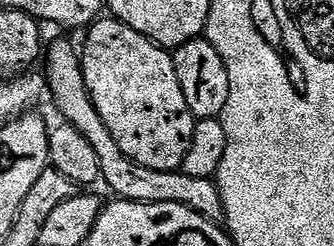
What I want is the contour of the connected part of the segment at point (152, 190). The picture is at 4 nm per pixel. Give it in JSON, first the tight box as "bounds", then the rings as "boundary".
{"bounds":[42,40,224,222],"boundary":[[[56,40],[52,45],[47,45],[46,59],[43,61],[44,69],[42,75],[46,81],[47,91],[50,93],[50,100],[56,103],[56,108],[60,111],[59,119],[65,124],[74,126],[86,142],[90,142],[90,147],[98,157],[100,167],[100,180],[108,183],[108,188],[113,193],[113,197],[122,200],[133,200],[139,204],[161,204],[162,202],[174,202],[202,214],[207,220],[217,222],[224,220],[224,207],[220,191],[216,189],[215,179],[190,178],[182,170],[175,172],[159,172],[150,170],[122,154],[122,149],[118,142],[114,142],[114,134],[102,122],[102,114],[98,114],[98,106],[90,98],[86,90],[86,78],[80,65],[82,56],[68,40]]]}

